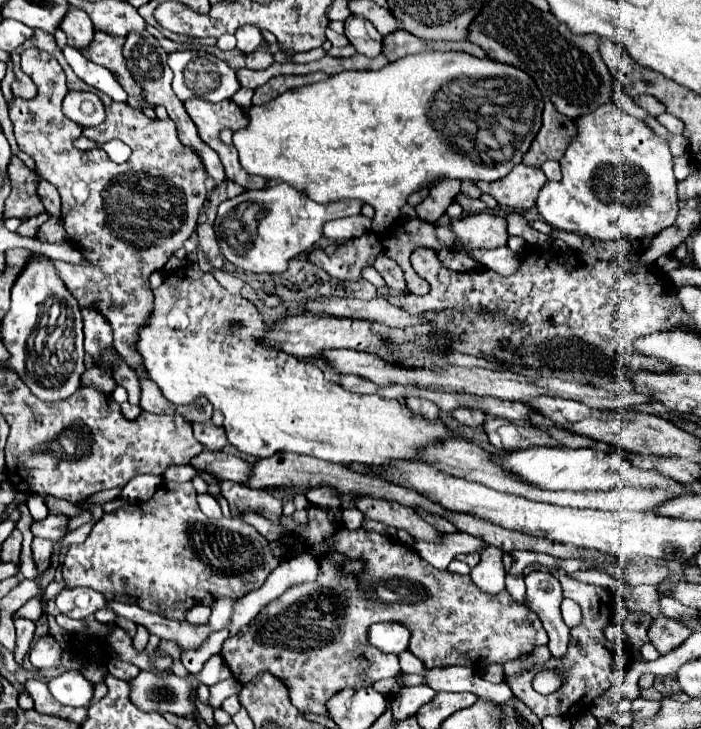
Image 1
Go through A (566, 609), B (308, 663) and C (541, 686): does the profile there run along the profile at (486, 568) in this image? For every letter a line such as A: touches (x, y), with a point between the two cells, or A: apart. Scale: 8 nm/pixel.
A: apart
B: touches (481, 588)
C: apart

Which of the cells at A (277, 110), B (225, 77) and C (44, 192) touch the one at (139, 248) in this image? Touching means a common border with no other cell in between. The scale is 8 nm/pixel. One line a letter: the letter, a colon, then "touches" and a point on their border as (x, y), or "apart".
A: apart
B: apart
C: touches (57, 191)

